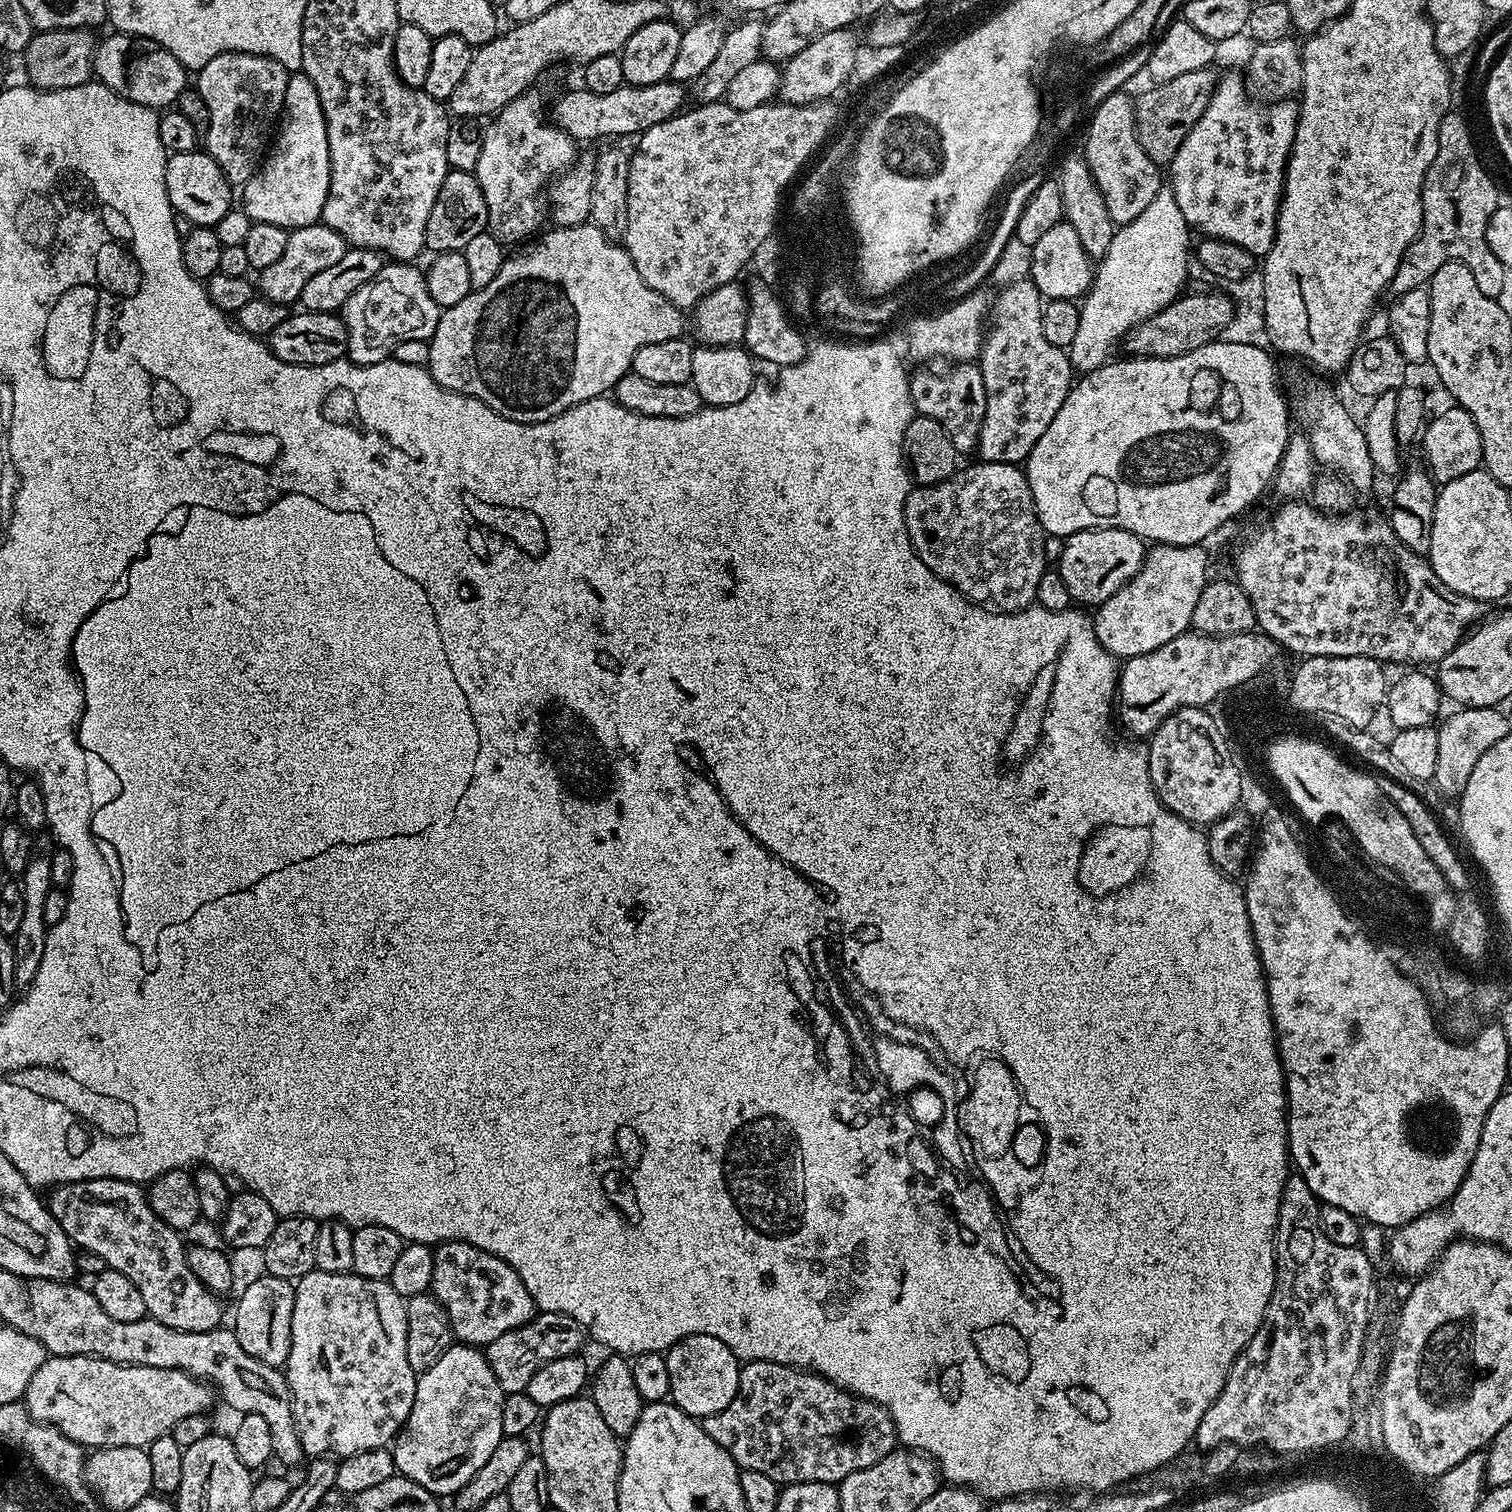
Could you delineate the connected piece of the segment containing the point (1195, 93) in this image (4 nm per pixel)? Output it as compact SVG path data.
M1211 67L1182 74L1160 85L1151 85L1133 101L1138 140L1147 156L1158 166L1171 165L1174 154L1185 141L1186 134L1205 112L1218 79Z

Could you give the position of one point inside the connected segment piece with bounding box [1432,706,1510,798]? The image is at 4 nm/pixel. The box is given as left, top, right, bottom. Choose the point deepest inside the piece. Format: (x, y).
(1466, 734)

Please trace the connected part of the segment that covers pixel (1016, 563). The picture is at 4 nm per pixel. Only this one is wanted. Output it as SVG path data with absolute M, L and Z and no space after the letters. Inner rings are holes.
M975 463L969 468L961 467L937 484L913 487L913 492L903 497L906 530L918 558L922 558L922 562L926 562L938 578L954 586L973 604L997 614L1020 612L1033 607L1038 582L1046 571L1046 533L1038 522L1034 498L1030 494L1023 467Z

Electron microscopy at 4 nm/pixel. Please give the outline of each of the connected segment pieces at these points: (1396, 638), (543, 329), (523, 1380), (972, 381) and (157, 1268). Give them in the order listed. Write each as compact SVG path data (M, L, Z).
M1284 502L1280 509L1241 546L1236 552L1236 573L1234 573L1235 579L1240 585L1240 589L1246 594L1246 598L1250 598L1250 606L1254 606L1254 614L1256 615L1256 628L1263 632L1265 636L1269 636L1271 640L1276 641L1277 645L1281 649L1289 648L1292 652L1297 652L1297 657L1307 658L1309 656L1365 656L1366 658L1374 658L1383 662L1385 665L1391 666L1391 664L1408 664L1404 666L1428 666L1424 664L1435 665L1443 656L1450 654L1450 650L1454 650L1454 646L1458 646L1460 641L1464 639L1466 633L1473 626L1479 625L1481 621L1485 619L1486 608L1485 601L1482 600L1471 600L1466 598L1462 594L1458 594L1454 590L1450 590L1450 586L1446 586L1446 582L1442 582L1442 578L1438 578L1438 574L1434 574L1431 564L1428 563L1427 559L1421 553L1410 550L1409 548L1403 548L1398 542L1398 538L1394 534L1394 530L1388 524L1387 519L1380 518L1380 520L1367 520L1364 516L1352 516L1353 514L1336 514L1328 515L1323 512L1316 511L1312 507L1311 503L1308 502Z
M591 222L569 228L553 227L551 231L537 235L531 242L525 243L523 247L516 250L521 250L521 252L516 252L513 256L511 253L505 259L498 274L485 287L469 292L466 298L462 298L462 302L458 302L458 306L443 309L438 326L428 345L430 358L426 367L432 374L432 380L438 382L440 388L445 388L449 393L460 392L464 396L478 398L498 414L523 424L546 422L550 418L562 414L567 408L572 408L575 404L581 404L595 396L611 393L617 382L630 371L634 356L638 354L638 350L642 350L642 346L650 346L650 342L675 340L685 335L685 313L666 298L662 298L662 294L658 294L658 290L650 290L650 286L646 286L646 282L642 282L642 274L638 274L638 269L635 268L628 251L624 249L623 243L611 240L609 236L602 234L602 230L596 224Z
M540 1312L530 1322L514 1330L506 1330L506 1334L494 1338L494 1342L483 1349L483 1354L504 1393L522 1392L530 1378L534 1378L538 1370L542 1370L542 1366L554 1362L556 1358L577 1355L584 1340L586 1341L586 1333L578 1322L574 1322L574 1318L561 1312Z
M956 362L945 372L911 373L908 385L913 409L926 418L934 418L949 436L957 453L976 452L976 443L986 414L986 386L982 382L979 363Z
M83 1180L57 1184L47 1196L48 1215L65 1236L77 1249L97 1255L107 1267L126 1274L138 1286L151 1319L187 1332L221 1327L221 1297L194 1278L194 1270L184 1261L186 1244L181 1233L152 1212L148 1193L141 1185L130 1180Z

